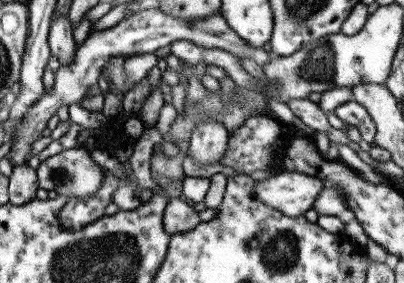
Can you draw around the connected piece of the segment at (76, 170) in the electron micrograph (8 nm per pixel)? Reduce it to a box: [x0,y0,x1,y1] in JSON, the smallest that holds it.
[35,147,105,200]

